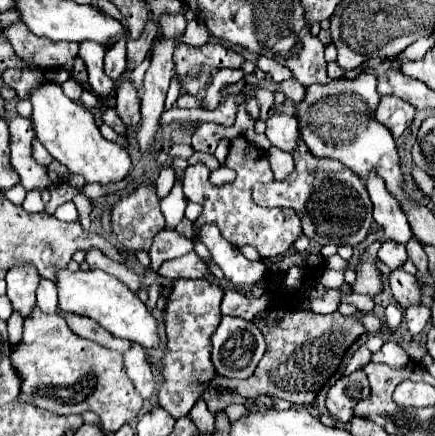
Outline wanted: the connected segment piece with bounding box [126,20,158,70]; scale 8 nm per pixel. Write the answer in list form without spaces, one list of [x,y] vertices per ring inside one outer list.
[[[148,20],[148,24],[146,24],[142,36],[128,42],[128,56],[126,56],[126,60],[128,60],[128,70],[140,66],[140,62],[146,58],[150,46],[152,46],[152,40],[154,40],[156,34],[158,34],[158,26],[154,24],[154,20]]]

